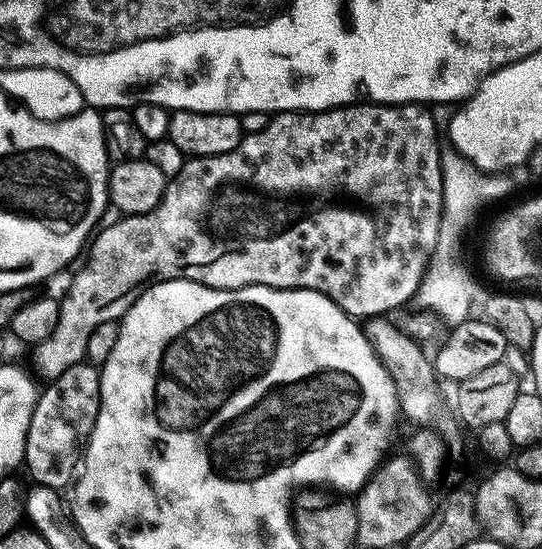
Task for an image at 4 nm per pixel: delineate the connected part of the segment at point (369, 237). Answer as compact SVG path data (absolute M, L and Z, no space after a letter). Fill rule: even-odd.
M355 103L340 105L336 109L317 111L295 111L271 116L264 131L247 133L238 148L224 155L211 157L191 157L183 163L177 176L171 176L166 183L166 190L157 206L152 211L140 215L119 216L112 227L98 229L93 234L85 254L86 262L82 270L70 281L66 289L66 298L61 298L58 310L60 319L56 331L49 339L33 346L33 372L43 377L43 382L55 381L68 367L79 364L86 357L88 337L100 323L118 321L130 310L140 287L156 281L195 281L213 289L239 289L245 285L264 285L273 289L308 289L332 299L347 316L355 319L369 319L373 316L390 315L406 300L415 296L421 280L427 272L427 265L433 248L436 247L437 232L440 231L442 213L442 177L441 157L443 150L438 147L439 126L435 124L429 108L418 103L404 105L384 105L381 103ZM354 197L362 204L362 214L354 210Z

